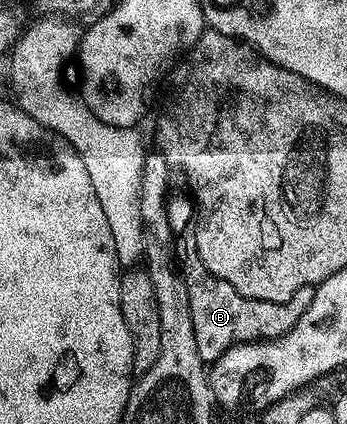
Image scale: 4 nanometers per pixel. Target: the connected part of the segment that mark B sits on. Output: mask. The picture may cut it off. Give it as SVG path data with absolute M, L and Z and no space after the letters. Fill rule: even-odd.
M185 235L179 241L179 261L183 266L183 276L187 283L187 303L191 303L191 327L195 331L195 347L199 347L199 355L206 363L218 361L236 345L251 345L258 341L276 341L303 319L307 307L311 307L314 286L299 287L287 303L267 303L259 299L247 299L231 287L231 283L223 283L203 263L197 254L195 239Z

